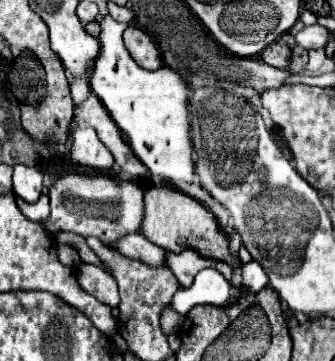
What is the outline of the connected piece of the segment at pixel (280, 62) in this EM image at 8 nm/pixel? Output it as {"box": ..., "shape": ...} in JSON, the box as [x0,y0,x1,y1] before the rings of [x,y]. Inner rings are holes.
{"box":[262,42,292,68],"shape":[[[274,42],[270,44],[264,52],[262,52],[262,60],[274,68],[288,68],[290,64],[290,58],[292,58],[292,50],[284,44],[284,42]]]}

